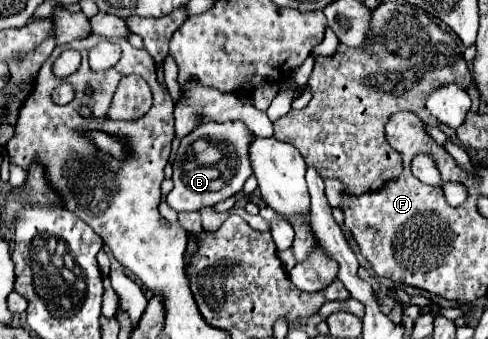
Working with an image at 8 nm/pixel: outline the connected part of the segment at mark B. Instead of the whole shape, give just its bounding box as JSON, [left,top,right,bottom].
[166,121,254,211]

